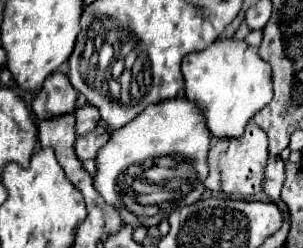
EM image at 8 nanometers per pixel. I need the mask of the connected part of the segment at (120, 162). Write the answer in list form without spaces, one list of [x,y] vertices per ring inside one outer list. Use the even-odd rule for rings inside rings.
[[[174,97],[172,101],[162,101],[160,105],[148,105],[148,109],[144,113],[140,113],[140,117],[132,119],[128,125],[124,125],[124,129],[116,129],[108,143],[100,149],[96,163],[98,163],[98,173],[94,177],[94,187],[100,191],[100,195],[104,197],[106,203],[114,205],[124,223],[130,225],[142,225],[142,217],[130,213],[124,203],[122,197],[118,197],[118,185],[116,179],[122,171],[126,171],[130,165],[142,165],[146,159],[156,159],[162,155],[174,155],[178,159],[190,161],[196,169],[198,177],[208,177],[208,149],[210,149],[210,133],[208,127],[204,127],[204,113],[200,113],[200,109],[196,109],[196,105],[192,105],[192,101],[188,101],[188,97]]]

